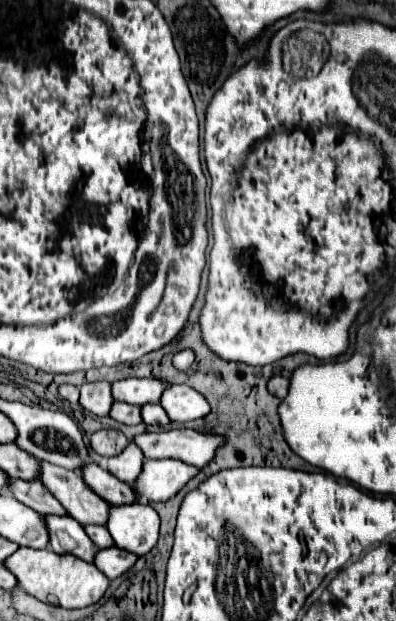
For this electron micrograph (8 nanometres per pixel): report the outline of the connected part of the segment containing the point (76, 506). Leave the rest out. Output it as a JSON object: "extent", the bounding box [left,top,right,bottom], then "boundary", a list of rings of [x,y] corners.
{"extent":[38,460,110,524],"boundary":[[[40,460],[38,480],[78,524],[106,524],[110,506],[80,480],[80,474]]]}

